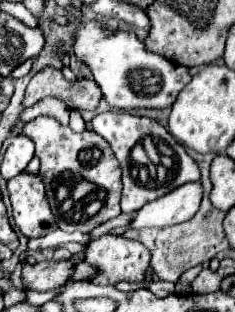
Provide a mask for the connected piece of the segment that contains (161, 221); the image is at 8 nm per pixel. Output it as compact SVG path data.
M188 183L184 187L172 189L168 195L146 203L136 219L126 226L112 229L109 234L121 235L129 228L140 229L145 227L168 227L176 223L184 223L196 215L202 201L202 183Z

